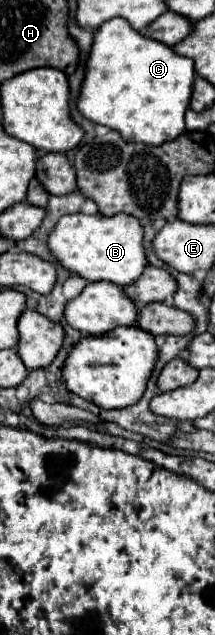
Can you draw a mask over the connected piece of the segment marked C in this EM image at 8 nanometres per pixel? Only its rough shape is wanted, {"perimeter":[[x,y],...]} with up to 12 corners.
{"perimeter":[[122,17],[92,39],[76,109],[126,141],[180,137],[194,61]]}

